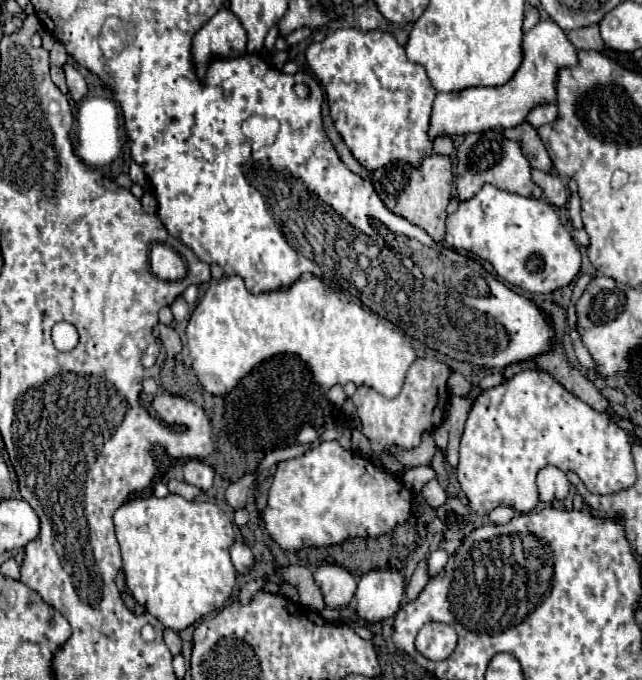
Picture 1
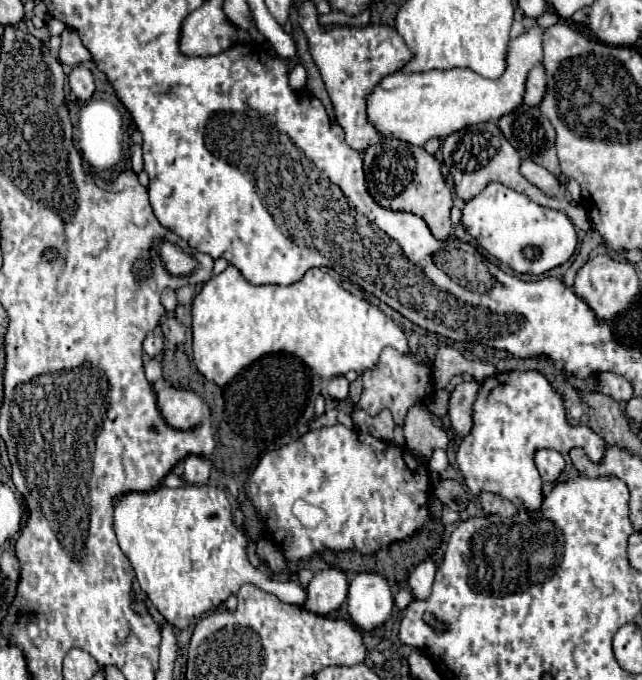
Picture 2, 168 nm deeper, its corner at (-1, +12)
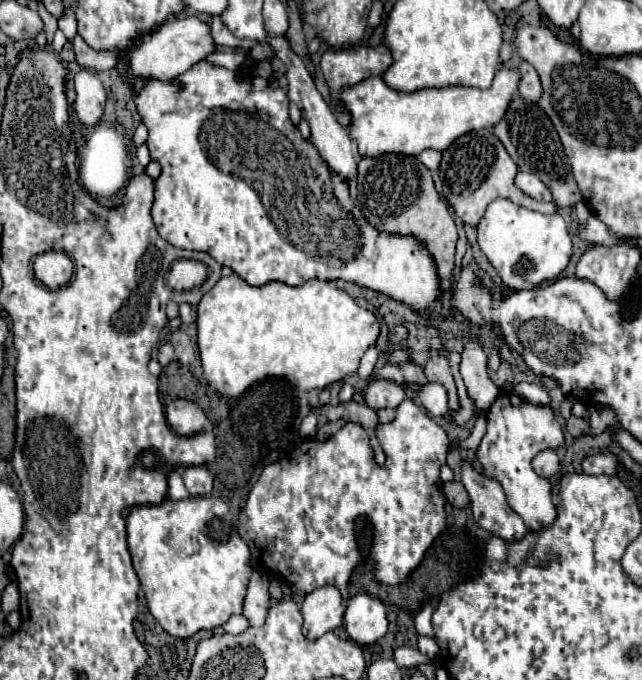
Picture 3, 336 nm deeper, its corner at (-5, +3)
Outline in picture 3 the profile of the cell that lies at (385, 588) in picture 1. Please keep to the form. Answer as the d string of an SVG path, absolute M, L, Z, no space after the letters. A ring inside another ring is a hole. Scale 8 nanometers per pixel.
M361 591L349 599L345 629L355 643L371 645L387 633L387 627L387 607L379 597Z

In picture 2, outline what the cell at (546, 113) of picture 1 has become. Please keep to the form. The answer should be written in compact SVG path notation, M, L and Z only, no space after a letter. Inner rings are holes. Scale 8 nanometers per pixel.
M541 64L533 66L529 70L529 76L527 76L527 82L525 82L525 96L523 96L523 102L529 104L529 106L539 106L539 102L543 100L545 96L545 86L547 86L547 80L545 80L545 70Z

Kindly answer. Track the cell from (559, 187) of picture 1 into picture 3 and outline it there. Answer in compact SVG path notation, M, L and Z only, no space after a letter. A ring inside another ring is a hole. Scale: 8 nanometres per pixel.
M519 171L517 177L517 187L521 191L525 191L529 197L533 197L535 201L553 201L551 197L551 191L547 189L547 185L533 173L525 173L525 171Z

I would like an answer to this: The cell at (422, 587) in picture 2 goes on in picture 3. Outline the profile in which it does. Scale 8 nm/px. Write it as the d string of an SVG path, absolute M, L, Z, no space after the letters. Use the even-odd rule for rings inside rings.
M425 603L425 605L421 607L421 611L415 615L415 629L417 629L419 635L429 635L429 637L433 637L431 615L433 615L433 607L431 607L431 603Z

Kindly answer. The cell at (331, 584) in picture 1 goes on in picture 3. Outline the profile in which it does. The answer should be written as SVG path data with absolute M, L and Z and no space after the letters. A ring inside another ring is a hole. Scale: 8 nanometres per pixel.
M333 585L311 591L301 605L301 613L305 619L303 633L309 639L317 639L323 633L333 631L335 627L341 627L345 613L341 591Z

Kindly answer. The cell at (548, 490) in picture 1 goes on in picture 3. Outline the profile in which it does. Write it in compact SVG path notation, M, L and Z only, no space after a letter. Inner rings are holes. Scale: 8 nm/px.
M551 449L537 453L537 457L533 459L535 473L541 475L541 477L545 477L545 479L551 479L553 475L557 475L559 473L559 467L561 467L561 461L559 461L557 453L551 451Z

